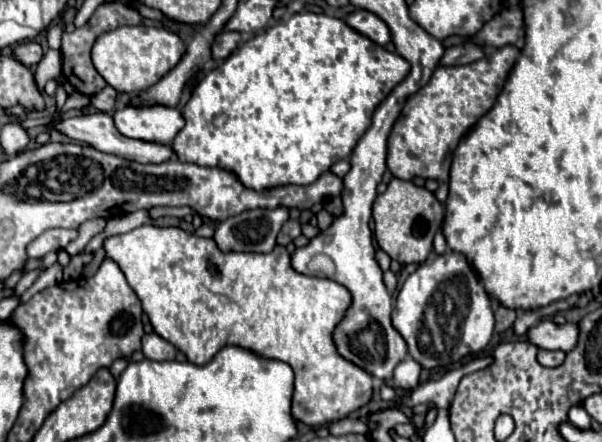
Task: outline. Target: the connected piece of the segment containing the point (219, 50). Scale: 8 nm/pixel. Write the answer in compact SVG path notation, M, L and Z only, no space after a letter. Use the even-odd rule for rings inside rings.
M235 31L217 35L215 41L213 41L213 45L211 45L211 57L213 57L215 61L223 61L223 59L227 59L227 57L237 49L239 41L241 41L241 35L235 33Z

